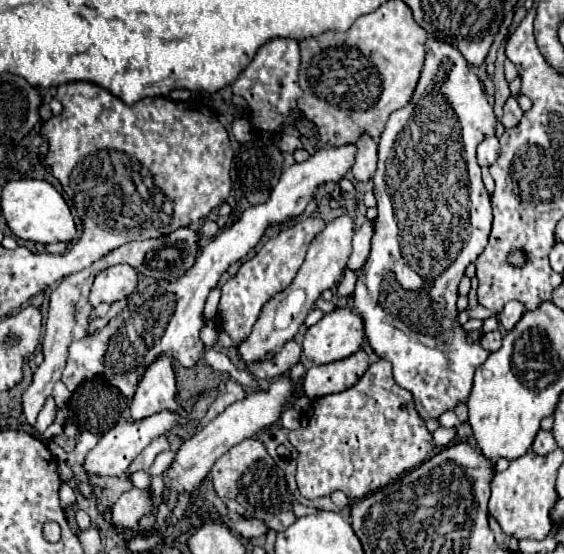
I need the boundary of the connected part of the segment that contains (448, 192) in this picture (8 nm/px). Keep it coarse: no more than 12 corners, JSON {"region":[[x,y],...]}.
{"region":[[427,40],[379,138],[355,310],[423,420],[489,358],[457,316],[487,246],[481,80]]}

